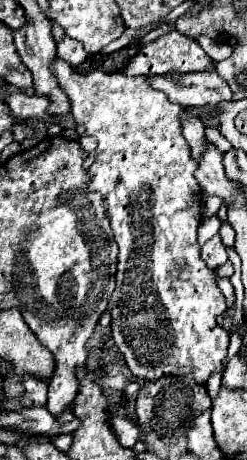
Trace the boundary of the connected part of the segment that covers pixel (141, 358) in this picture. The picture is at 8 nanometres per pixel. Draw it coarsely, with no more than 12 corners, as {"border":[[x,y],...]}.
{"border":[[50,72],[98,140],[132,376],[224,370],[184,108],[144,76]]}

